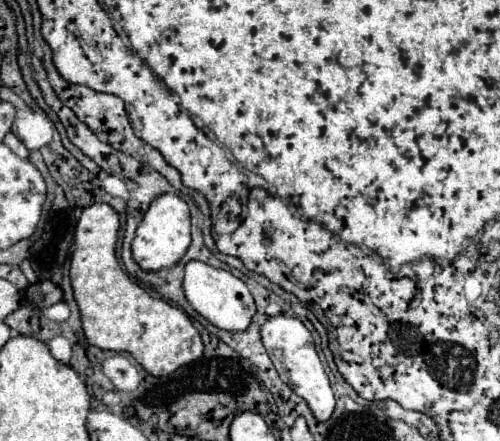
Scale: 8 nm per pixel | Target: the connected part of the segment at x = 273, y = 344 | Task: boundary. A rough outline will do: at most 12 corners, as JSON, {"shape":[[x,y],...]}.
{"shape":[[276,315],[260,329],[280,379],[318,421],[334,411],[310,331]]}

